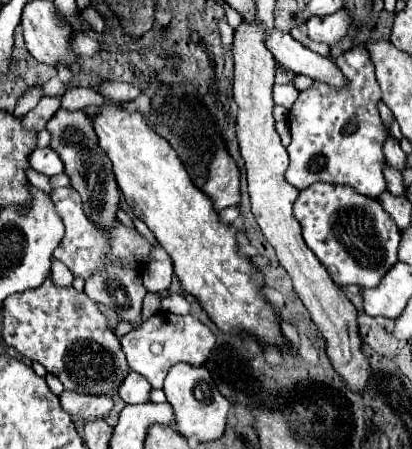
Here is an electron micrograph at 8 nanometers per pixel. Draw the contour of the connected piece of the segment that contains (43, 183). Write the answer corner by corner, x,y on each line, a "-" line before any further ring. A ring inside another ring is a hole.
27,167
25,175
27,175
27,179
29,179
29,183
31,183
31,185
39,187
39,189
41,189
41,191
45,191
45,193
51,193
51,185
49,185
49,177
45,177
45,175
37,173
37,171
33,171
31,167

